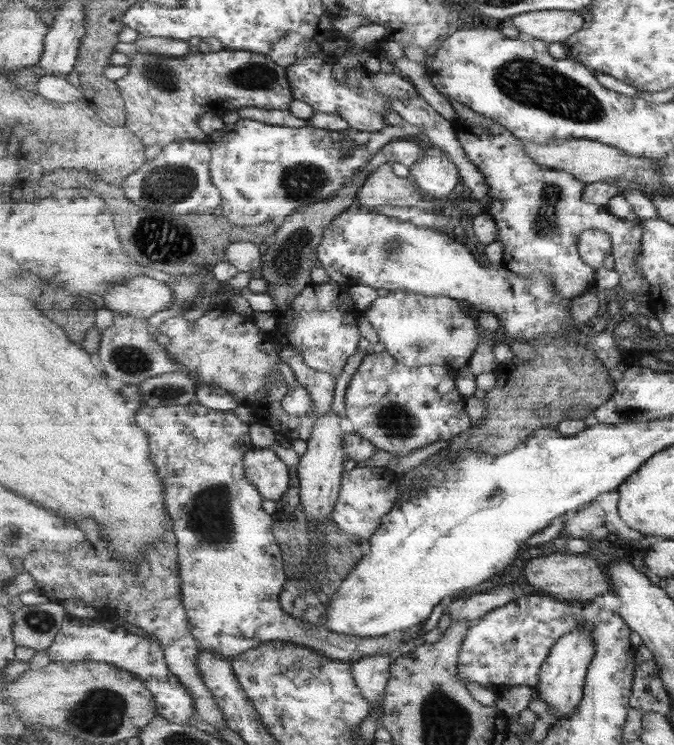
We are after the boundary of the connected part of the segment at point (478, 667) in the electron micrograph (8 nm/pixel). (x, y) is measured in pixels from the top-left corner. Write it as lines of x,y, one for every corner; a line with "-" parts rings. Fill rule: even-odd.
520,595
505,607
497,608
473,624
473,631
462,642
459,676
492,690
496,695
516,686
535,688
540,668
555,643
578,628
573,603
549,595

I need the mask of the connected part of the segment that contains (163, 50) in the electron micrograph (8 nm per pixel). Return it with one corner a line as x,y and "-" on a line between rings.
145,36
139,37
131,43
117,43
117,52
127,55
131,53
151,53
181,58
191,52
191,44
187,40
177,40
176,38

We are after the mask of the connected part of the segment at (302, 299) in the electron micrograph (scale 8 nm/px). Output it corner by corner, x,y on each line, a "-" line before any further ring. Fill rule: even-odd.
333,279
325,284
311,283
298,295
291,309
276,312
274,340
281,348
293,349
305,358
305,362
317,372
327,372
335,378
345,370
347,360
357,353
361,332
359,332
359,314
361,313
349,296
349,286

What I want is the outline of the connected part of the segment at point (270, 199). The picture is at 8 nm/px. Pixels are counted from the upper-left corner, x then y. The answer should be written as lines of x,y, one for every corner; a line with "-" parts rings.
239,118
236,123
226,125
223,132
205,140
212,147
212,181
224,197
220,213
237,226
280,222
308,204
333,198
384,146
405,135
409,135
409,129
404,125
388,125
379,132
361,132
351,127
334,131
311,125
303,128
273,126
258,120

